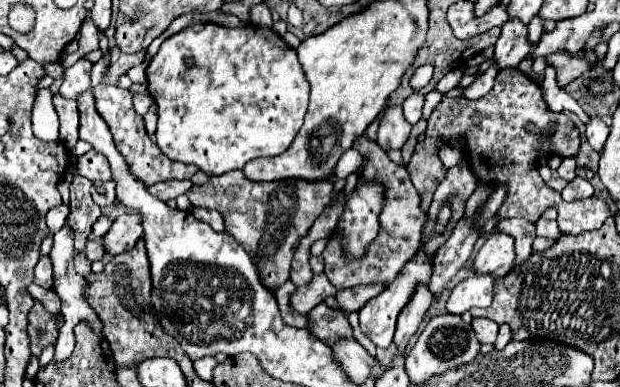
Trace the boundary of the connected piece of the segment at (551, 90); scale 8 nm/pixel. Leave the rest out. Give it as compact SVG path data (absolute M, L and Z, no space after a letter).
M550 64L545 68L545 78L541 84L541 89L543 91L543 98L551 111L571 111L579 116L579 119L584 125L588 123L589 116L587 113L581 109L580 105L571 95L565 92L563 88L558 87L556 70Z

